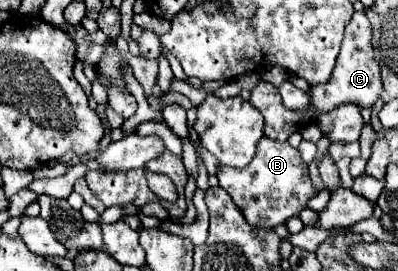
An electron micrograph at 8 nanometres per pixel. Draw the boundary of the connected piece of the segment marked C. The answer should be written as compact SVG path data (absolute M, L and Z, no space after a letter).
M354 16L346 24L342 48L340 48L340 54L338 54L338 60L336 60L336 66L334 66L330 80L322 86L310 88L310 102L316 106L318 112L330 112L344 102L352 102L358 106L372 106L380 98L380 94L382 94L380 66L374 60L370 38L372 38L372 28L370 28L368 18Z

